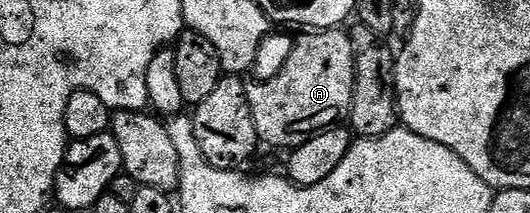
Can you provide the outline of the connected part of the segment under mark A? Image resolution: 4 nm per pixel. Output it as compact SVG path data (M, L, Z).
M345 29L306 32L302 39L290 50L282 71L271 82L251 85L248 90L252 120L256 124L259 143L270 146L293 148L301 145L308 136L315 135L327 127L341 123L350 113L354 95L354 49L349 33Z

